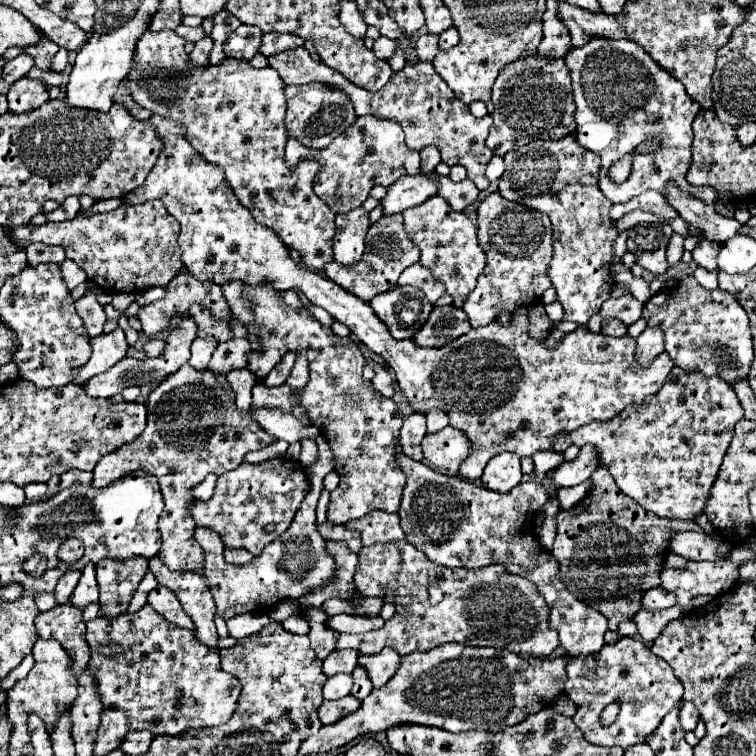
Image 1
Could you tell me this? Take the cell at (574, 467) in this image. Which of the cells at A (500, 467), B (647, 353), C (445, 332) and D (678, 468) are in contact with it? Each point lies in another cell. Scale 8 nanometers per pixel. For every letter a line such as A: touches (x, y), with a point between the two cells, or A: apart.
A: apart
B: apart
C: apart
D: touches (596, 451)

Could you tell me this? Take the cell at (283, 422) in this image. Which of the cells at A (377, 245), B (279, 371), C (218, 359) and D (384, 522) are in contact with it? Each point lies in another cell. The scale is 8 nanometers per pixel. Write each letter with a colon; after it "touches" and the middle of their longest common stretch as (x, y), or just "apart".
A: apart
B: apart
C: apart
D: apart

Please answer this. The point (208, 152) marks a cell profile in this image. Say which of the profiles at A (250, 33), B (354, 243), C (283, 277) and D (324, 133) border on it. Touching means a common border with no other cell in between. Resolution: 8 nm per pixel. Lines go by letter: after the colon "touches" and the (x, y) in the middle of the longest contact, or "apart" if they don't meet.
A: touches (237, 58)
B: touches (333, 237)
C: touches (224, 178)
D: touches (284, 110)

